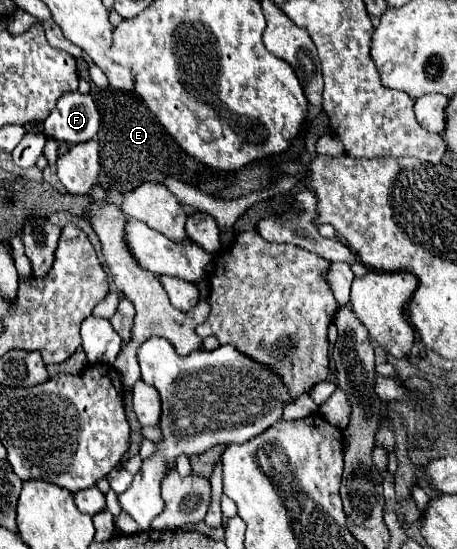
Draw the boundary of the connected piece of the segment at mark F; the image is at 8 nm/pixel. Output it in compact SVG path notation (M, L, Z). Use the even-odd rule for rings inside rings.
M79 91L59 97L57 107L43 121L45 137L65 141L69 145L91 141L101 125L101 117L95 109L91 95Z

